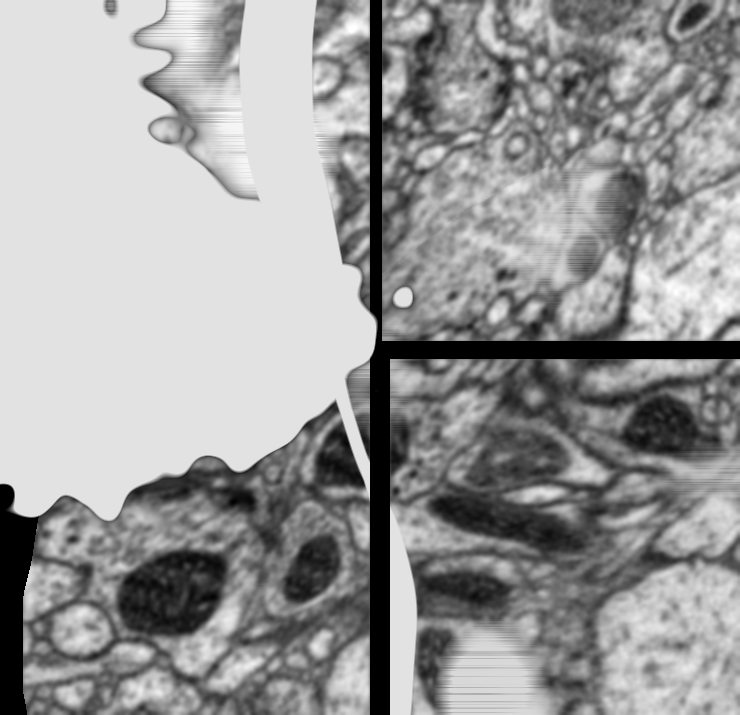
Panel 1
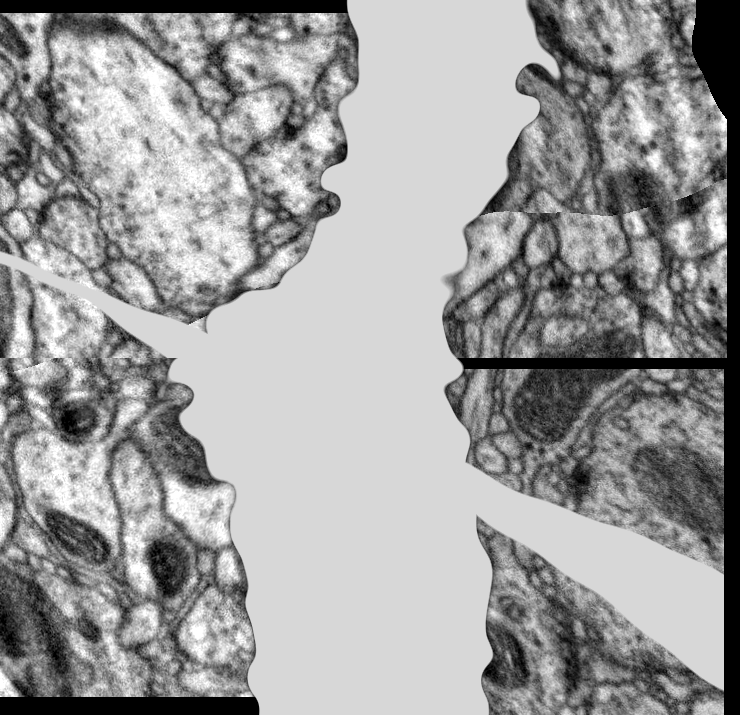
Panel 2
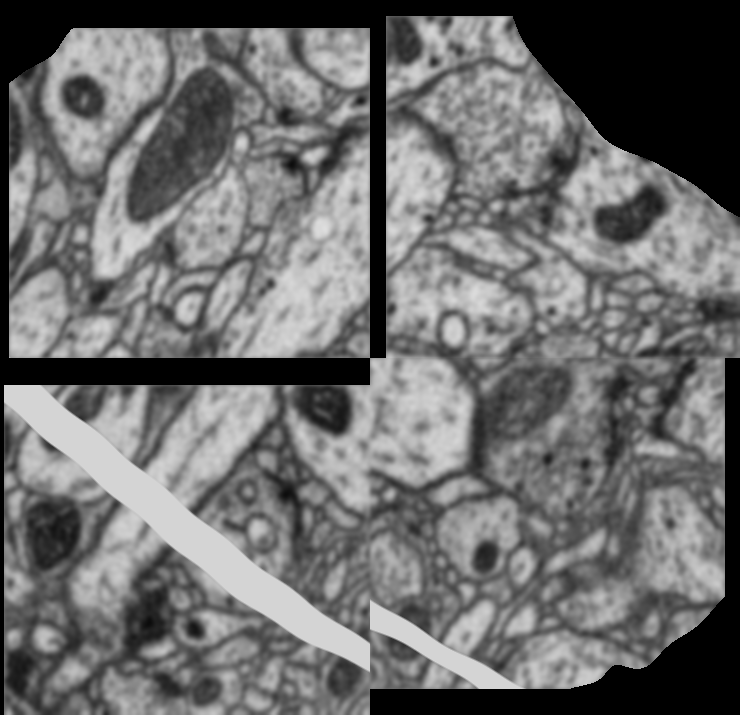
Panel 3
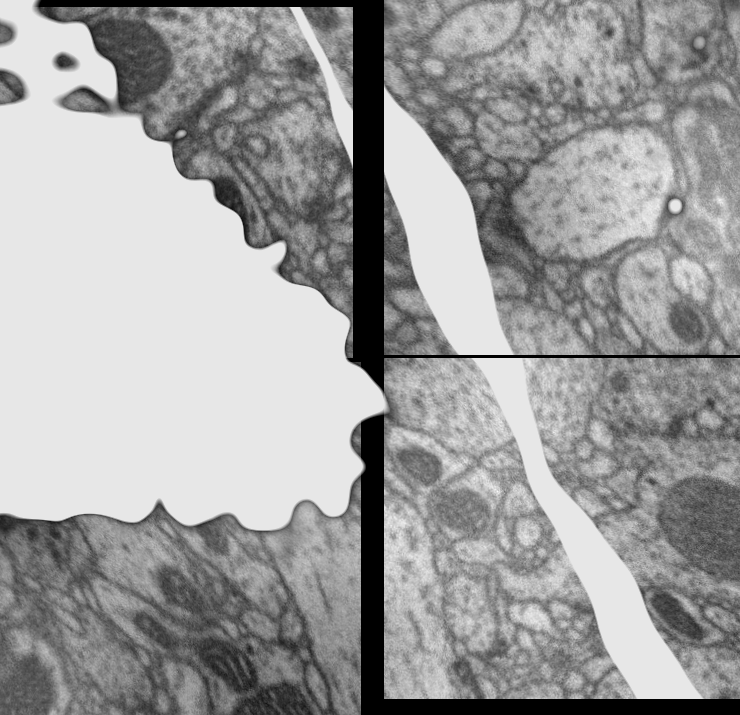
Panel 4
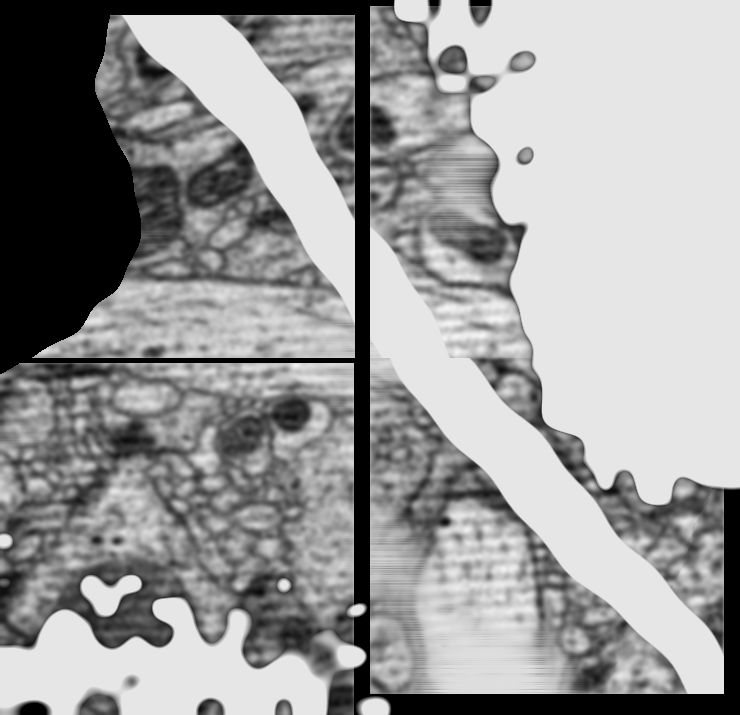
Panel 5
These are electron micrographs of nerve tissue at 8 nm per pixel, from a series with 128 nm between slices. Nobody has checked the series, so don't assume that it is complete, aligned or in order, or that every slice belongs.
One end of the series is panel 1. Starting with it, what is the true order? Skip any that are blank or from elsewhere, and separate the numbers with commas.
1, 4, 5, 3, 2

